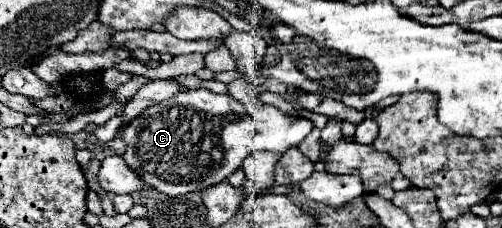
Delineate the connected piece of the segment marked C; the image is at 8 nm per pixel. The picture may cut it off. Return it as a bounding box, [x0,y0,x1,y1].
[119,88,313,196]

